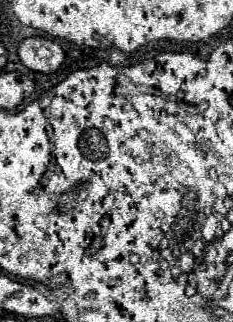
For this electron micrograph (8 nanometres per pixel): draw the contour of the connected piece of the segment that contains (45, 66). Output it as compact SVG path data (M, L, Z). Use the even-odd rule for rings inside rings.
M26 37L18 45L18 55L22 65L32 71L52 73L64 63L64 49L54 39L46 37Z

